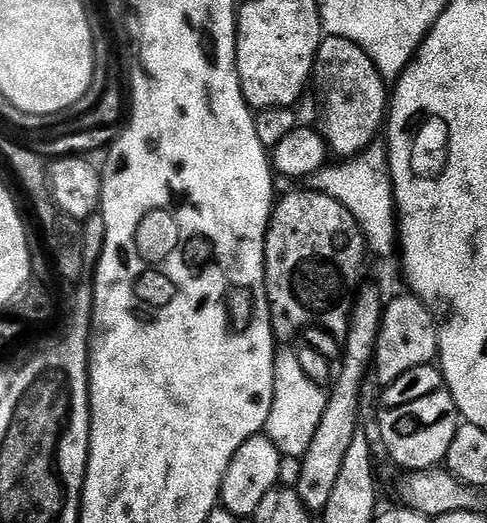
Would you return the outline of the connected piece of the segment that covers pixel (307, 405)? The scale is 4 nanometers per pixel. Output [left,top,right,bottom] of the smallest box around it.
[263,347,327,460]

